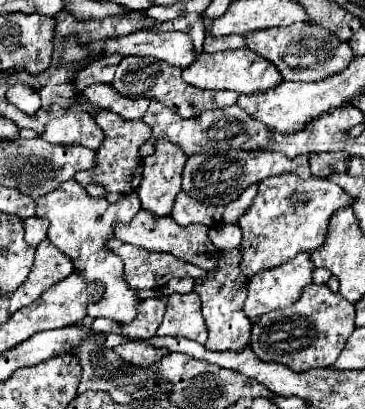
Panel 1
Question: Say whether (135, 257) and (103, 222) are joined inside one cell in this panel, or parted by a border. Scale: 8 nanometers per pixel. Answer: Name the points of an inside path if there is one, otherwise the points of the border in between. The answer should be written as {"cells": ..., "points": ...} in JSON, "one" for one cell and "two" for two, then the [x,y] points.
{"cells":"two","points":[[114,237],[108,240],[107,247],[110,249],[110,252],[113,252],[123,260],[126,282],[130,285],[130,288],[137,290]]}

